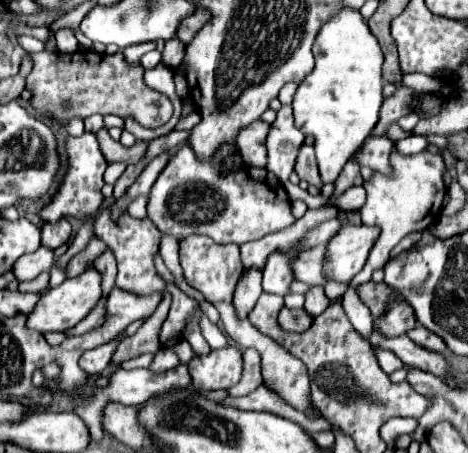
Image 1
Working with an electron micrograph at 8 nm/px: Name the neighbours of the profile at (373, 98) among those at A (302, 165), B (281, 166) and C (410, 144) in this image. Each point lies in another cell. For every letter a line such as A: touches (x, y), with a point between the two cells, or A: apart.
A: touches (317, 166)
B: touches (295, 122)
C: apart

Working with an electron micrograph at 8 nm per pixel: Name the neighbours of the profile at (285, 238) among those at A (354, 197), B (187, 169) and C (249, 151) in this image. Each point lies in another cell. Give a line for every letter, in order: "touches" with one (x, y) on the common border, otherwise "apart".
A: touches (337, 206)
B: touches (269, 233)
C: apart

